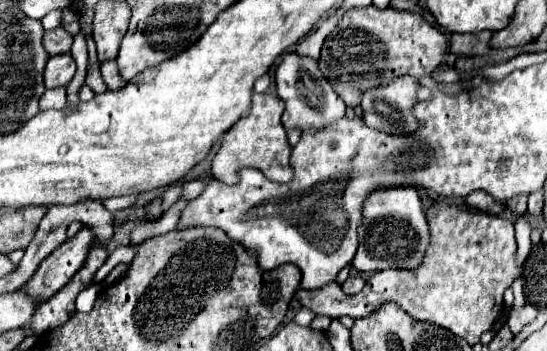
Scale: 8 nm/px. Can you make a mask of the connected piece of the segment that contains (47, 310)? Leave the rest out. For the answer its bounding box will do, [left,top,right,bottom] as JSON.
[31,245,107,335]

